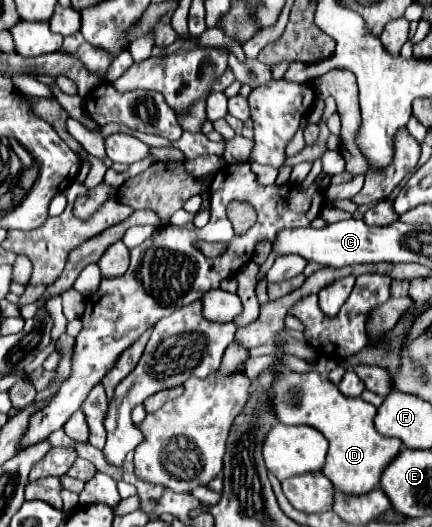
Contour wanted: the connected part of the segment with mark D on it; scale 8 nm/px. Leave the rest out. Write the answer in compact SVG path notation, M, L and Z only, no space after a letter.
M288 372L280 374L280 380L272 384L272 392L268 392L268 400L272 410L276 412L276 420L286 426L312 426L324 434L330 448L326 454L326 464L322 468L324 476L348 494L364 494L372 488L378 488L382 470L394 460L400 452L402 442L396 438L386 438L376 432L374 416L376 408L362 398L346 398L338 386L334 386L328 378L318 372Z

